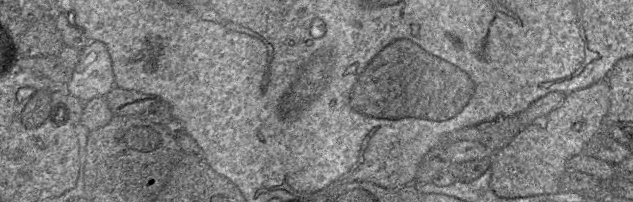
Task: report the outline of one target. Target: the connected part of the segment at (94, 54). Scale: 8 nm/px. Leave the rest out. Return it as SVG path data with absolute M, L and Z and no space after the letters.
M94 41L81 50L66 87L69 94L84 103L105 97L115 87L112 61L104 43Z

